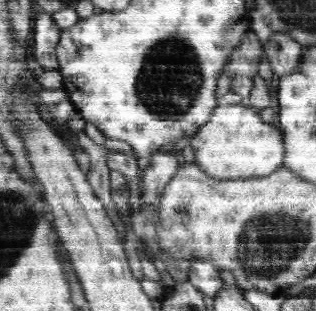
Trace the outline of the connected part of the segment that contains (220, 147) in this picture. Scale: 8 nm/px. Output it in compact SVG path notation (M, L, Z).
M246 102L231 105L219 103L209 120L201 126L191 140L194 162L213 179L237 180L267 176L283 166L285 145L279 128L263 122L260 113Z

